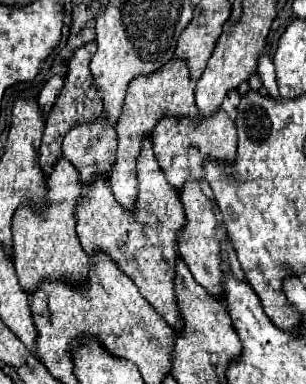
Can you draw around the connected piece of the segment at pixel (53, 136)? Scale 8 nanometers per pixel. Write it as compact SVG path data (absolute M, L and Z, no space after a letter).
M87 43L75 51L75 55L67 67L65 85L59 93L59 99L45 121L41 155L39 155L39 165L41 165L41 171L45 175L49 175L49 167L53 167L53 163L57 163L57 157L63 155L61 143L63 143L65 131L69 131L69 127L73 127L73 123L85 123L85 119L93 119L93 115L101 115L101 111L103 111L103 101L97 93L97 87L93 85L93 75L89 71L89 59L93 57L93 51L97 51L95 43Z

